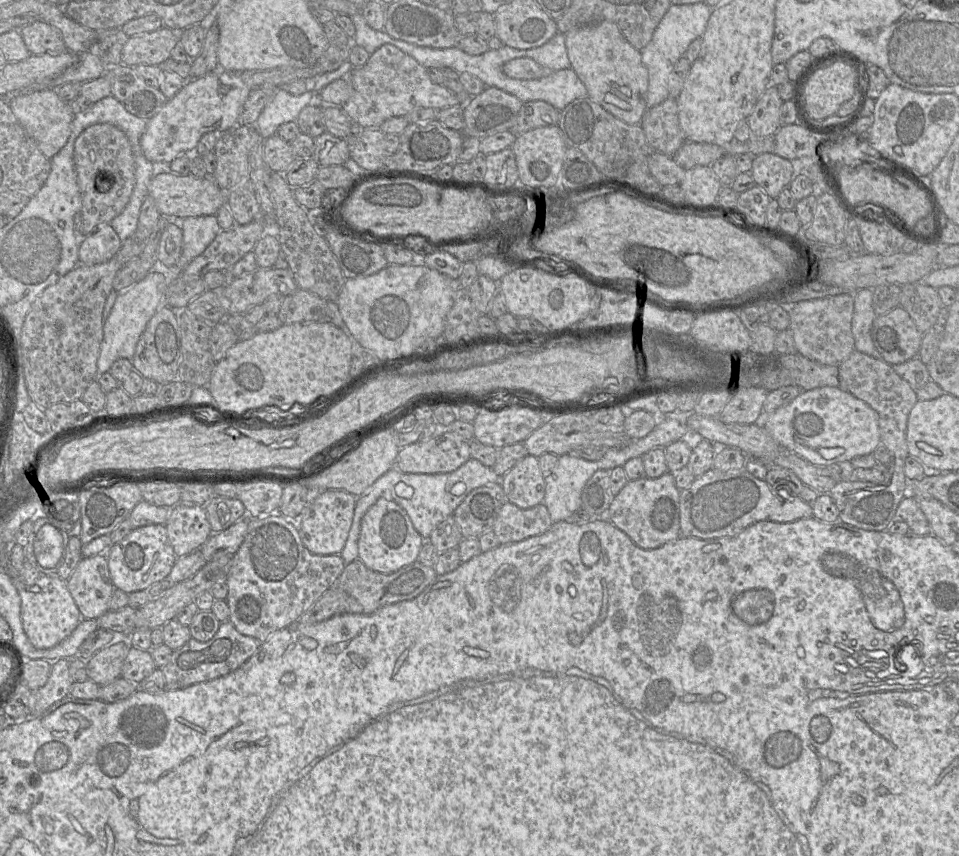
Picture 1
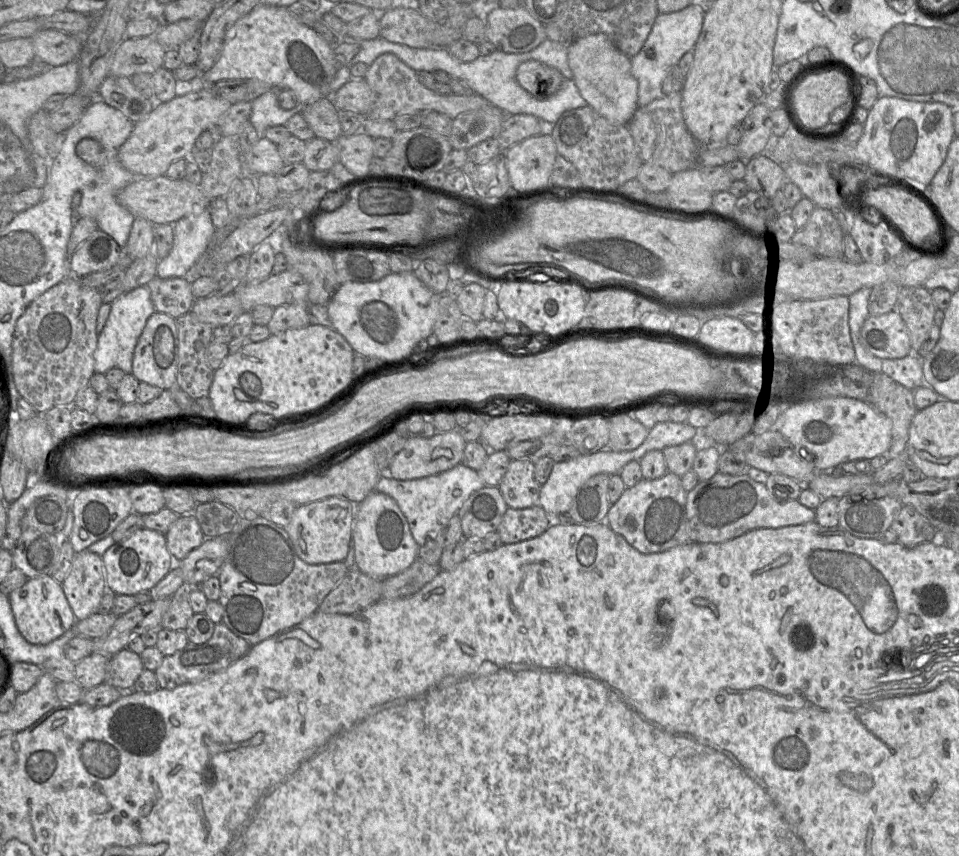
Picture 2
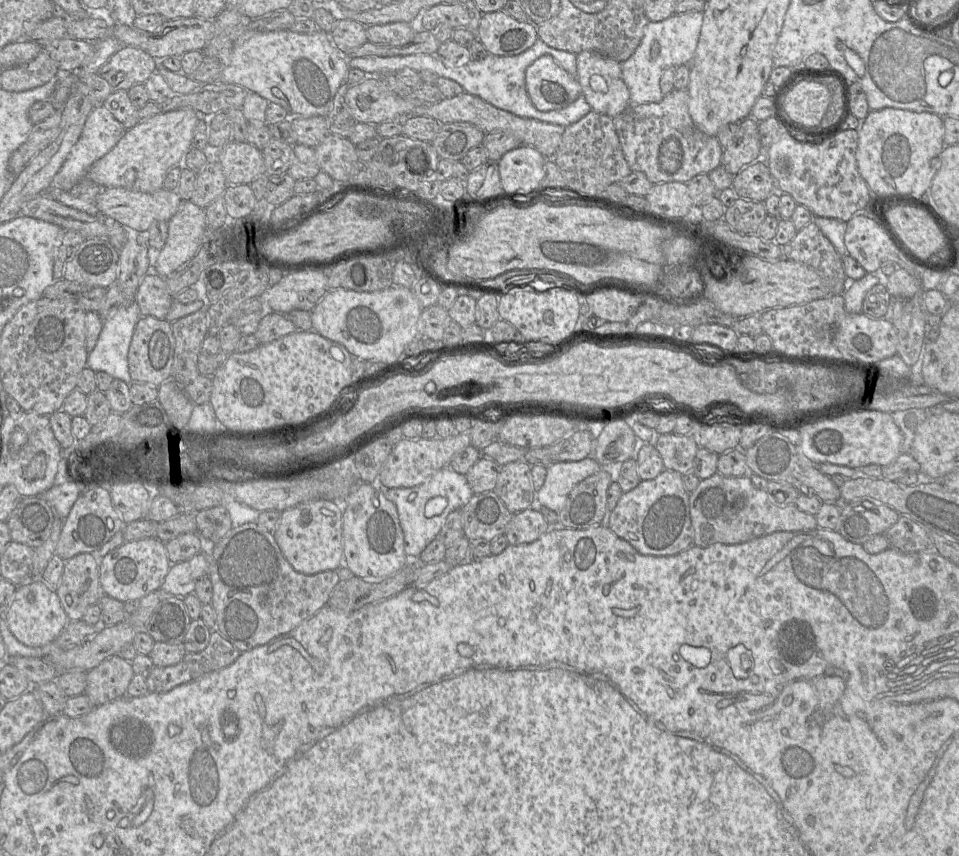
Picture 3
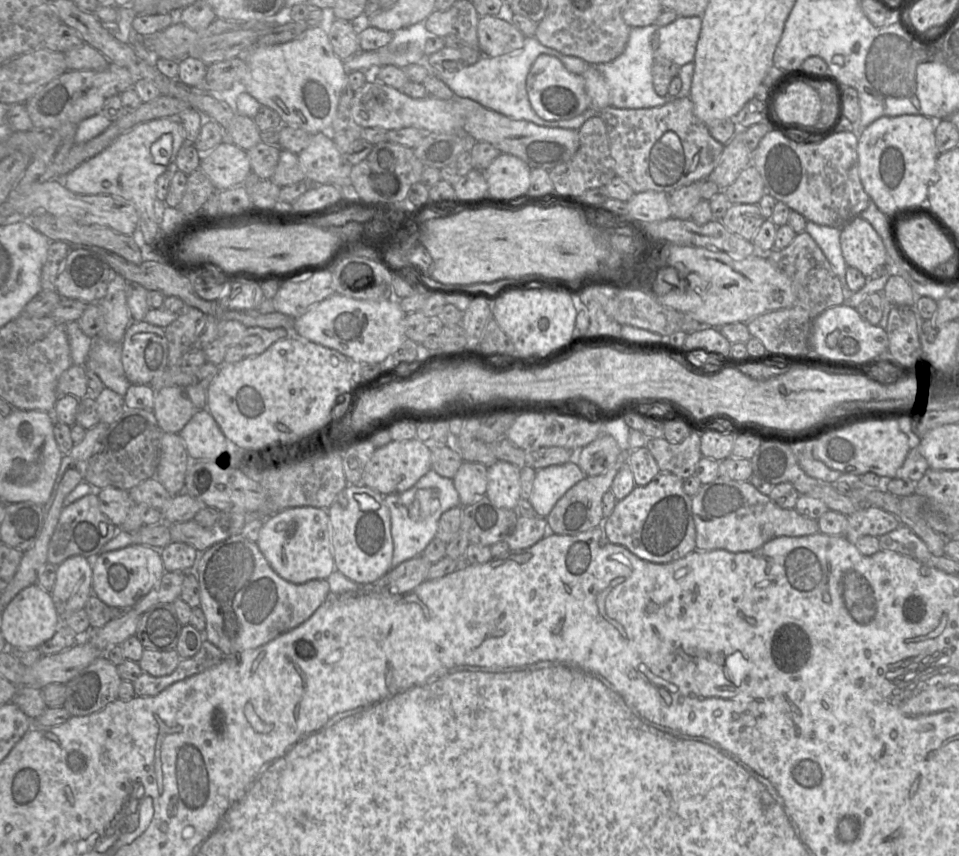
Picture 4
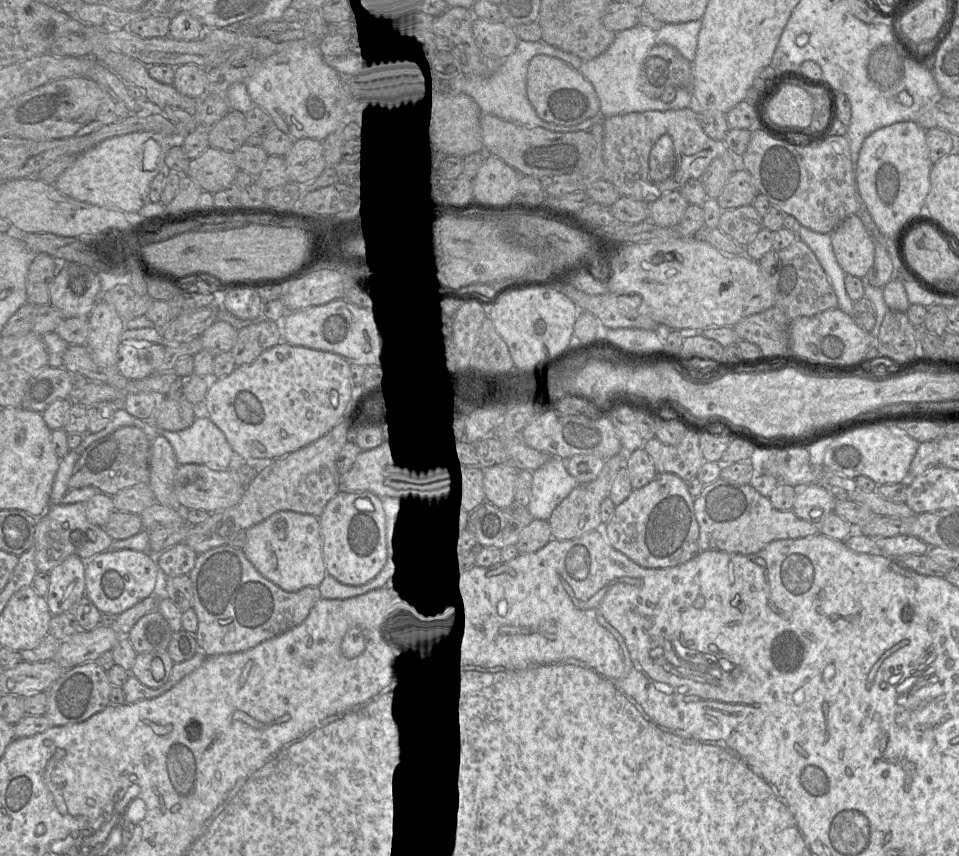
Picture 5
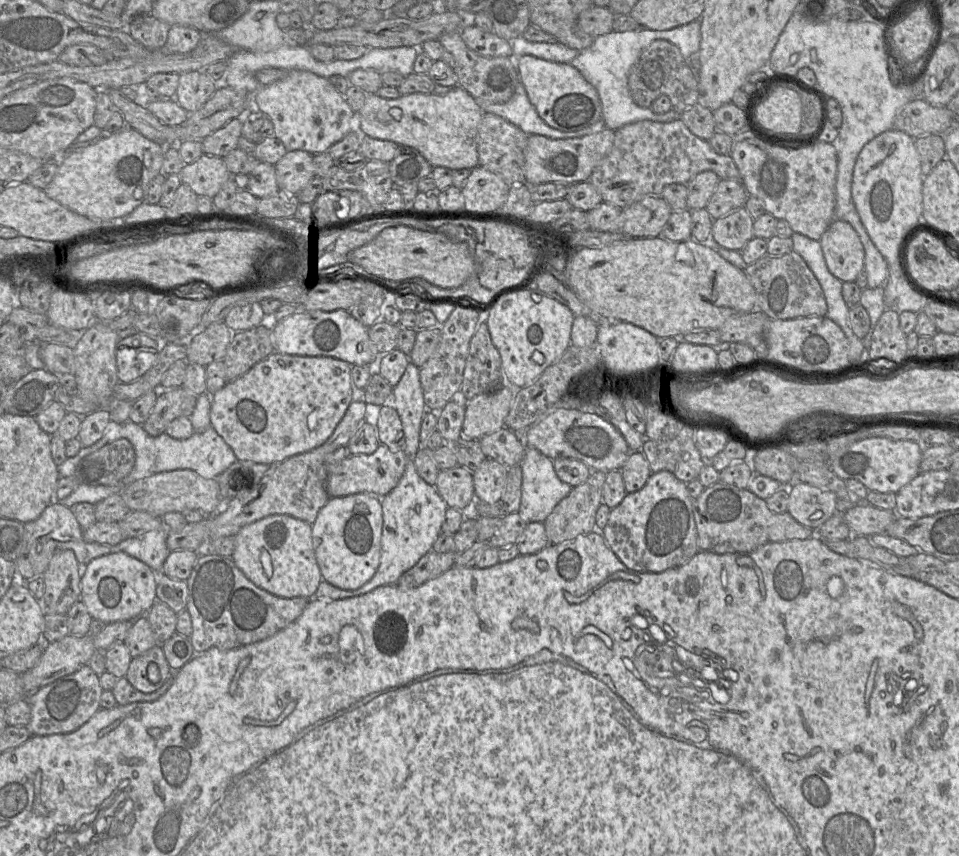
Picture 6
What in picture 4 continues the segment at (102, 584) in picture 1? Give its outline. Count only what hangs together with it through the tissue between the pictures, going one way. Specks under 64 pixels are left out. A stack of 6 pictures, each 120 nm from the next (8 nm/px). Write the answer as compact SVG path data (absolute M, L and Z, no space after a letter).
M84 556L69 557L58 566L50 594L61 619L84 609L93 594L92 578L92 560Z

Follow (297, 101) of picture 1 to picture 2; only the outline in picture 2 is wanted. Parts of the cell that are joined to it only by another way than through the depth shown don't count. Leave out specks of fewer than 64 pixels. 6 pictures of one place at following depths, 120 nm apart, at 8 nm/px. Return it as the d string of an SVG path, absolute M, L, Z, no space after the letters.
M277 91L263 93L252 102L250 122L257 131L259 138L267 128L284 125L293 115L301 113L305 104L298 103L291 110L284 110L279 106Z

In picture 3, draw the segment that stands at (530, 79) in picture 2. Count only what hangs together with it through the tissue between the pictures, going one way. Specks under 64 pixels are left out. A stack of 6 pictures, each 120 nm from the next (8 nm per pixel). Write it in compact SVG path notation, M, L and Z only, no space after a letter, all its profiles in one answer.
M550 55L539 57L528 66L525 84L533 105L540 111L563 109L582 93L577 79Z

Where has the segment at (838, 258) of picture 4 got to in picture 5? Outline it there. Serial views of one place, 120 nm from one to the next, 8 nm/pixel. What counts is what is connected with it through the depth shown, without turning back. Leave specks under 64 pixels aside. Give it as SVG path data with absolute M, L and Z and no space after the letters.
M801 226L797 238L805 242L813 251L825 273L827 274L838 299L838 308L852 316L854 301L845 289L846 273L840 267L831 242L830 233L818 233Z

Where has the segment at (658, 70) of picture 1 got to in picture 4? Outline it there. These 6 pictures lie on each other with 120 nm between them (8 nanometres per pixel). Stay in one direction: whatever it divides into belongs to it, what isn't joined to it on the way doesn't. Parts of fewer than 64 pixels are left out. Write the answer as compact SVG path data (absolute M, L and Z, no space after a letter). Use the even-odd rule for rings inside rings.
M678 16L665 26L655 24L632 27L623 53L616 59L595 65L603 75L610 94L610 106L637 109L662 106L674 98L690 97L694 73L694 55L702 26L701 16ZM656 58L666 58L678 66L678 76L682 81L676 96L659 96L653 87L652 66Z

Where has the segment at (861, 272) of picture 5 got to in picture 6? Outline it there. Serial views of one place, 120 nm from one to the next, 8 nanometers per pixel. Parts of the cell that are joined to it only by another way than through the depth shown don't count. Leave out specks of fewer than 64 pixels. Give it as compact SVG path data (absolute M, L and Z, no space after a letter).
M835 219L819 242L831 274L842 282L854 282L864 270L865 250L853 226Z

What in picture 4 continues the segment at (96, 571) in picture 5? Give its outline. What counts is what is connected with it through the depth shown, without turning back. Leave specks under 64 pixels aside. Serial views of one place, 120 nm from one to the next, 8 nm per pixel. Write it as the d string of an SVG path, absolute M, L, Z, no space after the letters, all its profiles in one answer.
M142 544L100 554L92 560L92 589L109 607L129 609L159 585L165 573L160 550Z

